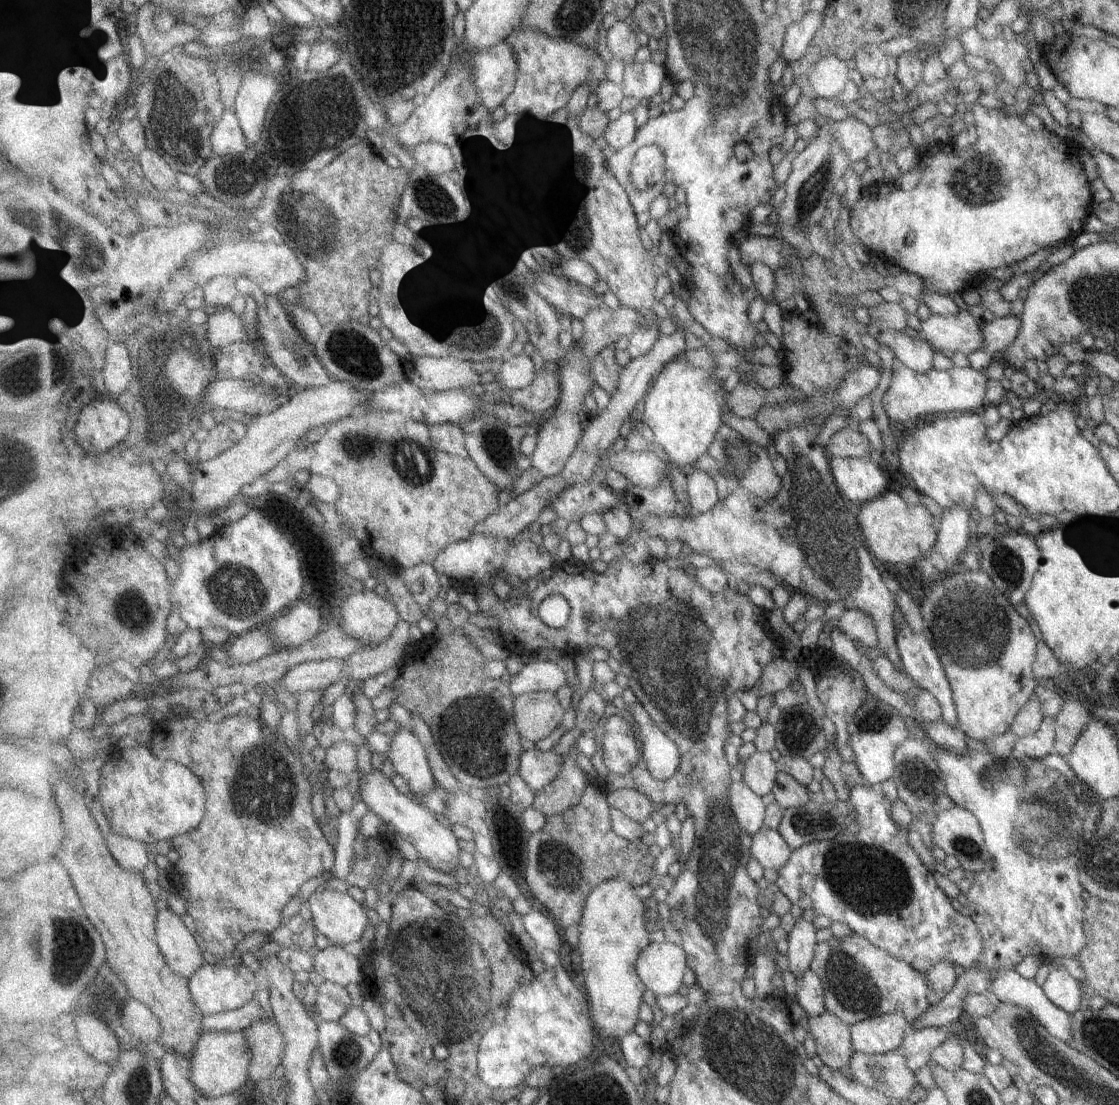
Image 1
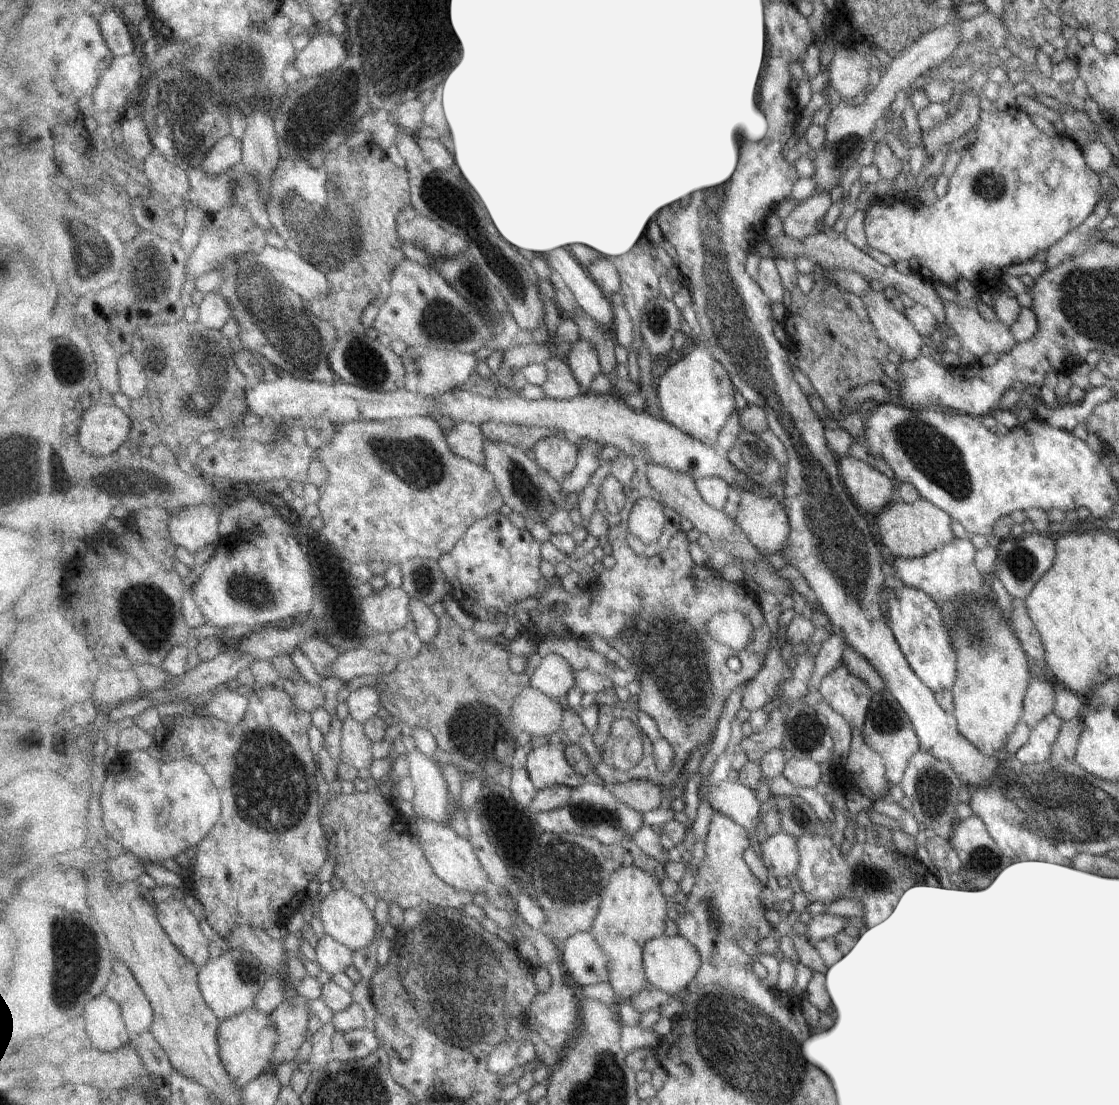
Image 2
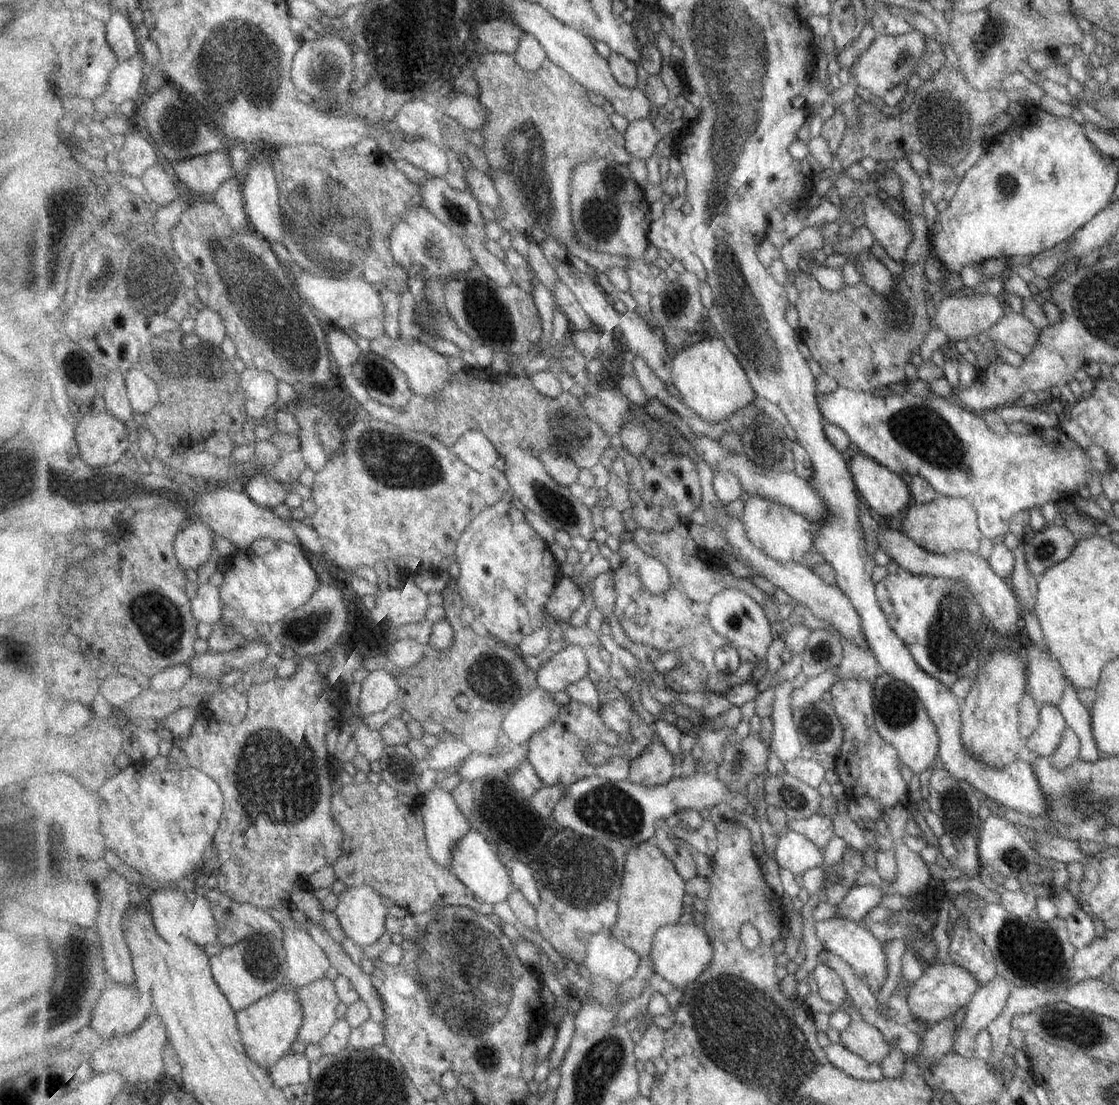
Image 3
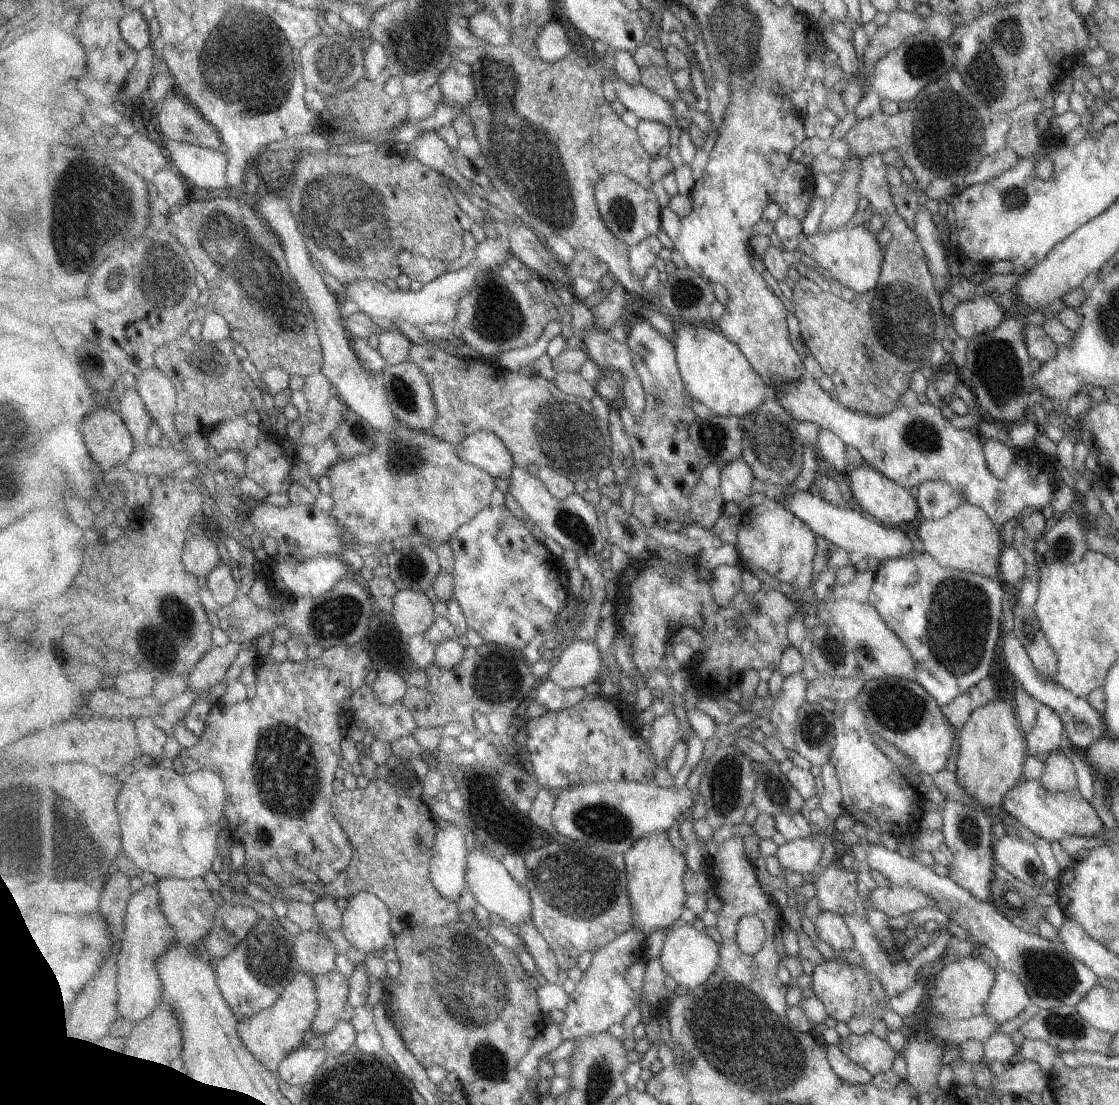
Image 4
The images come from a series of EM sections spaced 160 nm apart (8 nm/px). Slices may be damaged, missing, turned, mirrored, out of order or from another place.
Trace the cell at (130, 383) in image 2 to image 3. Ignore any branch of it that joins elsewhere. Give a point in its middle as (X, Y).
(143, 392)

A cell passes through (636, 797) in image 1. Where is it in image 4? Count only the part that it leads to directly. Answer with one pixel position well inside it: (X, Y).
(666, 729)

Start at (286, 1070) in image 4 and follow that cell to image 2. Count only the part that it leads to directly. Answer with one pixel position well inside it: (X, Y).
(260, 1097)

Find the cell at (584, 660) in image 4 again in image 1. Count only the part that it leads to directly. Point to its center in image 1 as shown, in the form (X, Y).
(537, 676)

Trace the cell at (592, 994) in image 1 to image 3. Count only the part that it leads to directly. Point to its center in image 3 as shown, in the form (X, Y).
(652, 894)

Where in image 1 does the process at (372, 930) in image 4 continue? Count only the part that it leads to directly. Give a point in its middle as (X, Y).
(342, 920)

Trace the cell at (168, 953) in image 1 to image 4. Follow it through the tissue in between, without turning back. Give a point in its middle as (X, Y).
(188, 904)

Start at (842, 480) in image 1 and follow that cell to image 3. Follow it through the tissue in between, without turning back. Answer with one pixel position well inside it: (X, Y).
(880, 488)

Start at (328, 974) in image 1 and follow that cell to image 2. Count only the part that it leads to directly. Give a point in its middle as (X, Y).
(334, 957)

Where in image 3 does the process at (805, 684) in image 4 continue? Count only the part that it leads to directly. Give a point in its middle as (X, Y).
(786, 744)

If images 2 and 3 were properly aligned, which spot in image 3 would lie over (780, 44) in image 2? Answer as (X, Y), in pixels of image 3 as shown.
(776, 50)

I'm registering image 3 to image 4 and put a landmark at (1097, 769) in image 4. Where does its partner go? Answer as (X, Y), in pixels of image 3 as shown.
(1101, 763)

